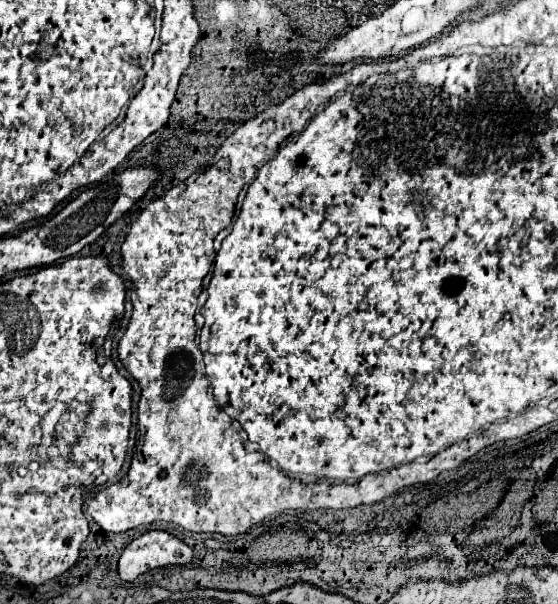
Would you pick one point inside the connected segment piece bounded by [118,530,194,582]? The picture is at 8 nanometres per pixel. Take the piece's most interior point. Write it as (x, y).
(156, 548)

